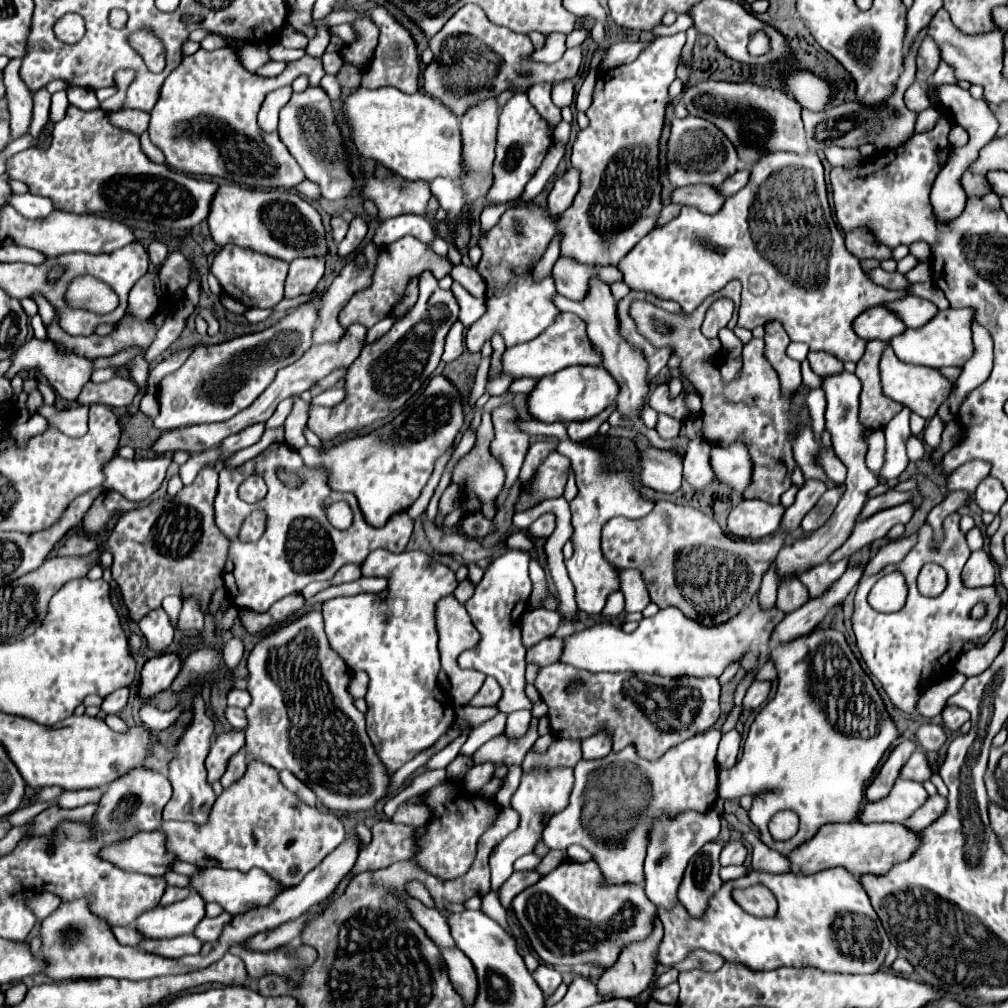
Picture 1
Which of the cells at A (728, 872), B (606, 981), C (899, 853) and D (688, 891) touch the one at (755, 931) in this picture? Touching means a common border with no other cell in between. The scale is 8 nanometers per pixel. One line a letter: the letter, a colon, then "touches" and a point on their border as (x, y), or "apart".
A: touches (736, 878)
B: touches (661, 938)
C: touches (824, 869)
D: touches (705, 908)

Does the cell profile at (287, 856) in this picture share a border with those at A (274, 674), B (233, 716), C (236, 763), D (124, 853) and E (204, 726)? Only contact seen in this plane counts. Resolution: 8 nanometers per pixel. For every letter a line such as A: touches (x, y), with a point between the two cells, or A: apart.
A: touches (264, 762)
B: apart
C: touches (241, 776)
D: touches (164, 845)
E: touches (193, 822)

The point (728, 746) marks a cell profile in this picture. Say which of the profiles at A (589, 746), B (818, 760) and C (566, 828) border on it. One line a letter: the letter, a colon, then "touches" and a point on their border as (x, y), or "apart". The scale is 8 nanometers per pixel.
A: apart
B: touches (730, 767)
C: touches (716, 752)

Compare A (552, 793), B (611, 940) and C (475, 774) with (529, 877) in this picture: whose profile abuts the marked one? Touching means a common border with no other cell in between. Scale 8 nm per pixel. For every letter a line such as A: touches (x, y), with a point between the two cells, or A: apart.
A: touches (505, 880)
B: touches (523, 890)
C: apart

